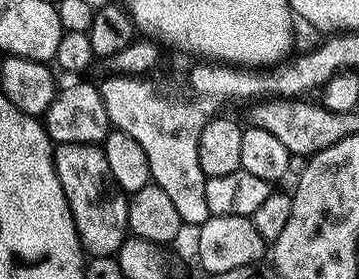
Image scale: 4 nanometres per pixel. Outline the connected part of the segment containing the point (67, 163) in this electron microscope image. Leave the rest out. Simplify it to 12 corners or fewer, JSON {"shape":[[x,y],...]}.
{"shape":[[54,147],[84,255],[114,258],[129,237],[128,195],[102,149]]}

